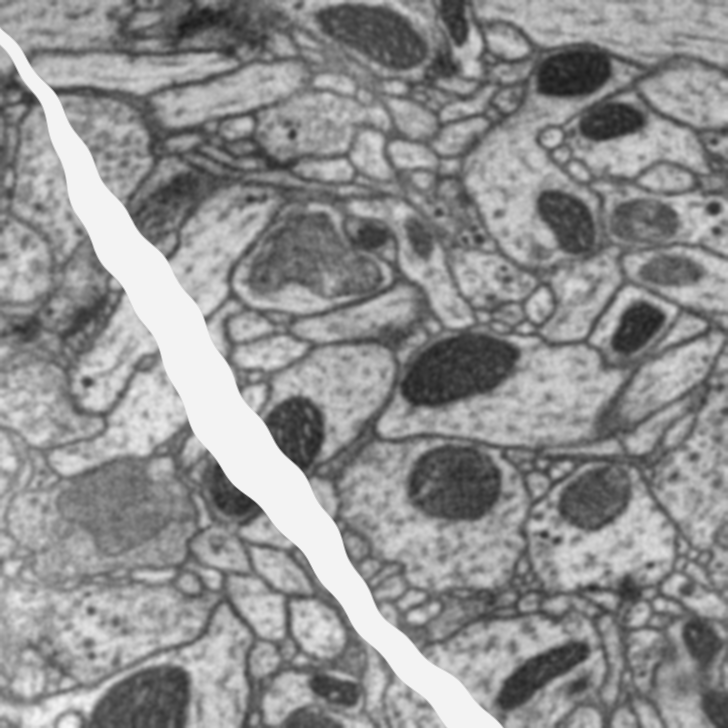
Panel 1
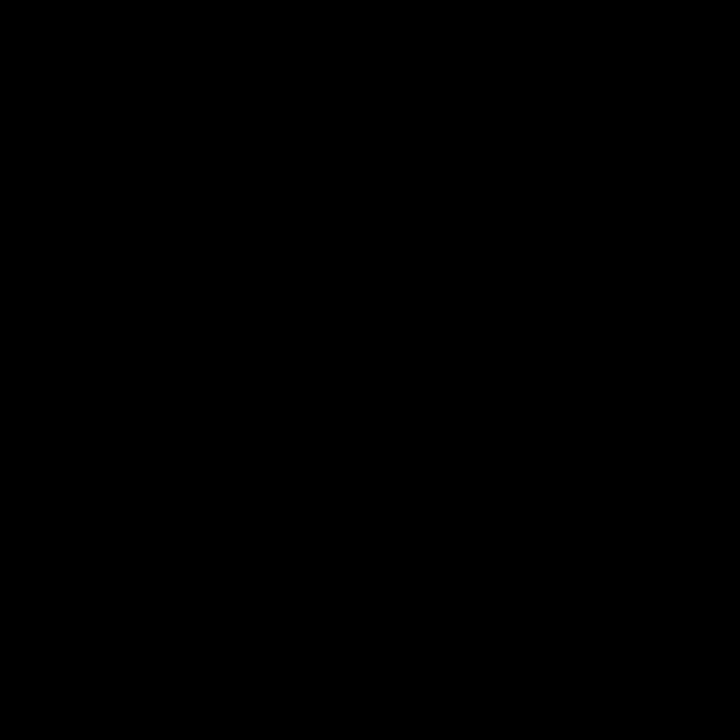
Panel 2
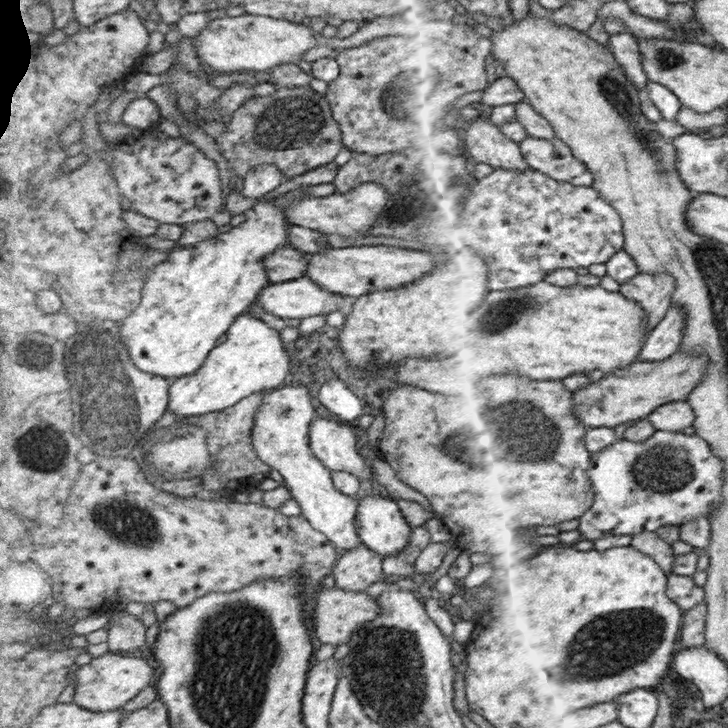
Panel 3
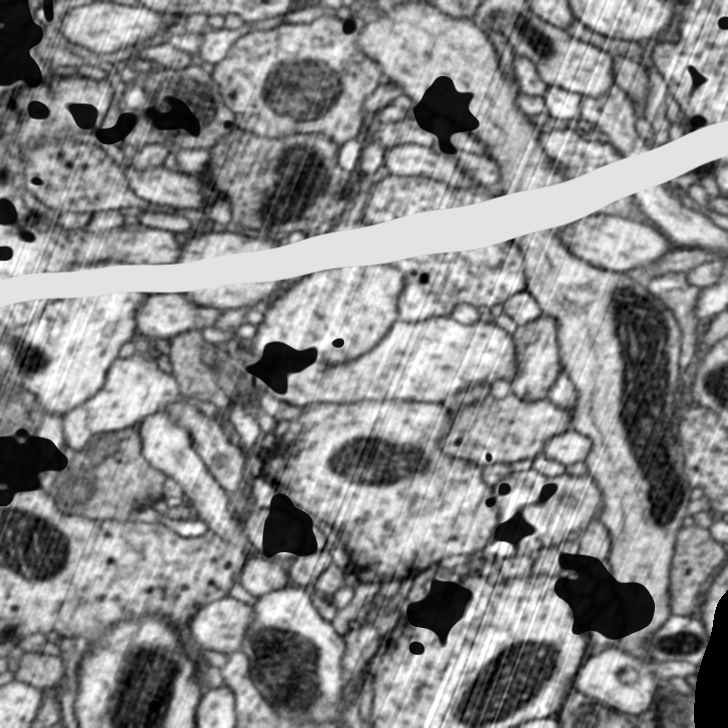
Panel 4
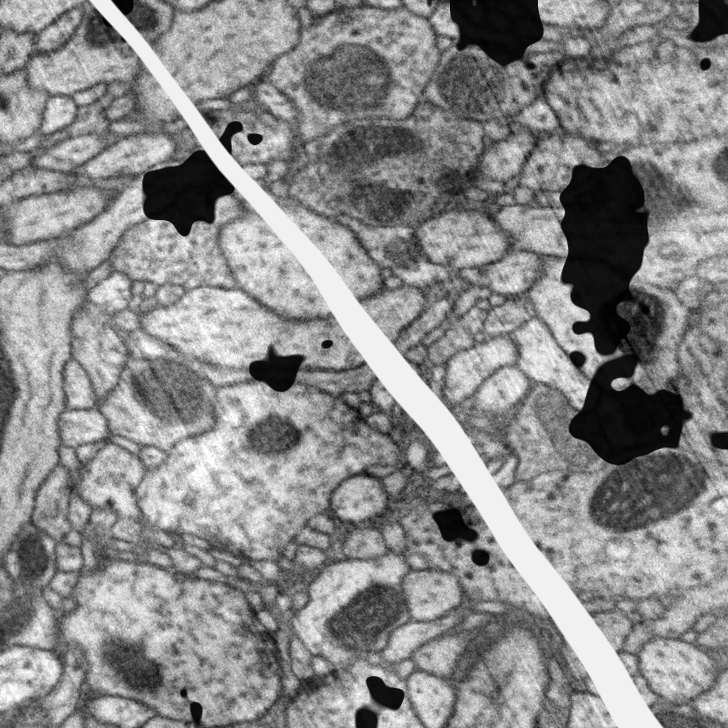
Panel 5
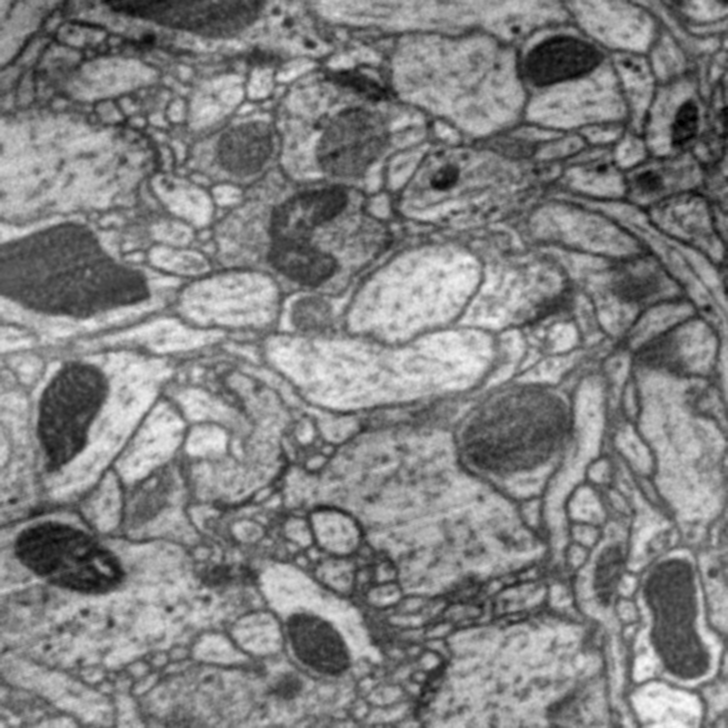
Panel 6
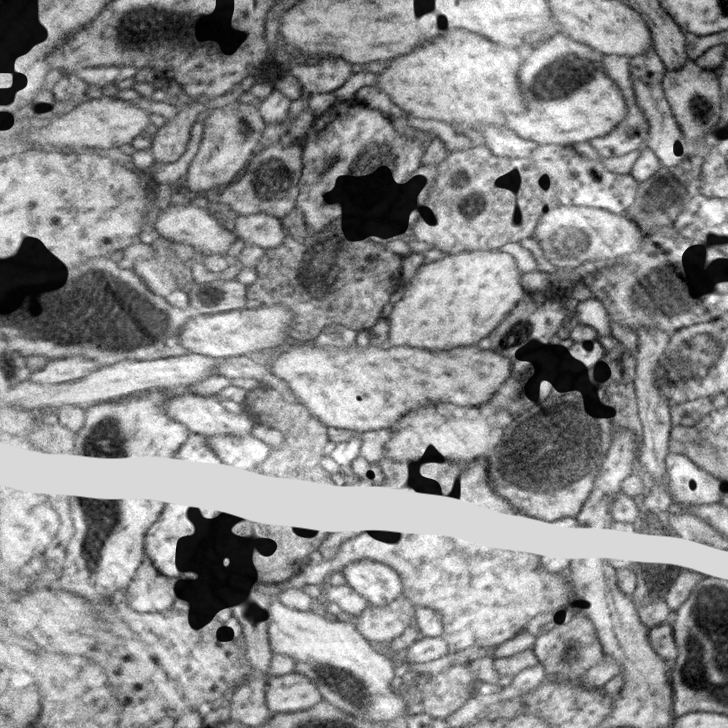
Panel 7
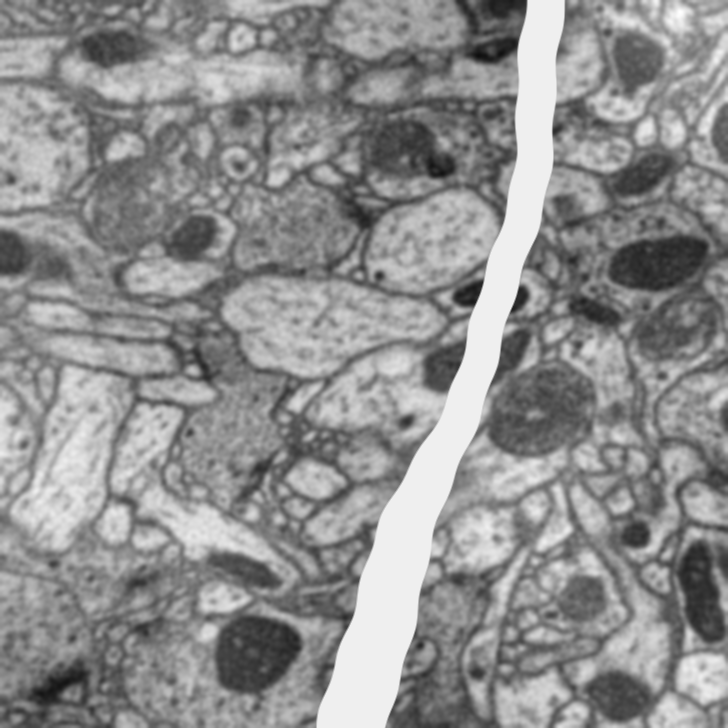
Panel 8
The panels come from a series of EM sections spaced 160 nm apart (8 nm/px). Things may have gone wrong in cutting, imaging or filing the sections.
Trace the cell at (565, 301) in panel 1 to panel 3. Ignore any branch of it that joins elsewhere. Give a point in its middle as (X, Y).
(654, 293)

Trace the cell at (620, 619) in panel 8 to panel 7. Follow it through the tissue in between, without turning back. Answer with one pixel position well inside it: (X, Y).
(569, 650)

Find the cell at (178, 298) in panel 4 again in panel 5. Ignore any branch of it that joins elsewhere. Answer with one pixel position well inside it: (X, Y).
(511, 274)

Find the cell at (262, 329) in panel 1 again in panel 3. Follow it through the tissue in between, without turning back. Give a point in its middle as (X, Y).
(287, 264)

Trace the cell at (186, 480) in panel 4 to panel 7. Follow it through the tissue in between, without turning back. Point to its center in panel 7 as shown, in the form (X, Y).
(246, 453)

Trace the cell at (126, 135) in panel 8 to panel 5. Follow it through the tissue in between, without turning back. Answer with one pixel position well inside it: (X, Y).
(503, 161)

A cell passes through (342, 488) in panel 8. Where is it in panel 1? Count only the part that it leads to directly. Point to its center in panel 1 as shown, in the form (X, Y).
(317, 630)

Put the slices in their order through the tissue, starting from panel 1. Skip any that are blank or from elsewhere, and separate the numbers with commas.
1, 3, 4, 5, 6, 7, 8

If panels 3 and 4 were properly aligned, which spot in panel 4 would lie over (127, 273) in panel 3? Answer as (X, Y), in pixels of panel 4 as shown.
(18, 265)

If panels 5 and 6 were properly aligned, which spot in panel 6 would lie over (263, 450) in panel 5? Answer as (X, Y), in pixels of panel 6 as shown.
(425, 487)

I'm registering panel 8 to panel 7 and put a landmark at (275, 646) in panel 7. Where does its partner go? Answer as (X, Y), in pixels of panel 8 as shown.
(219, 556)

